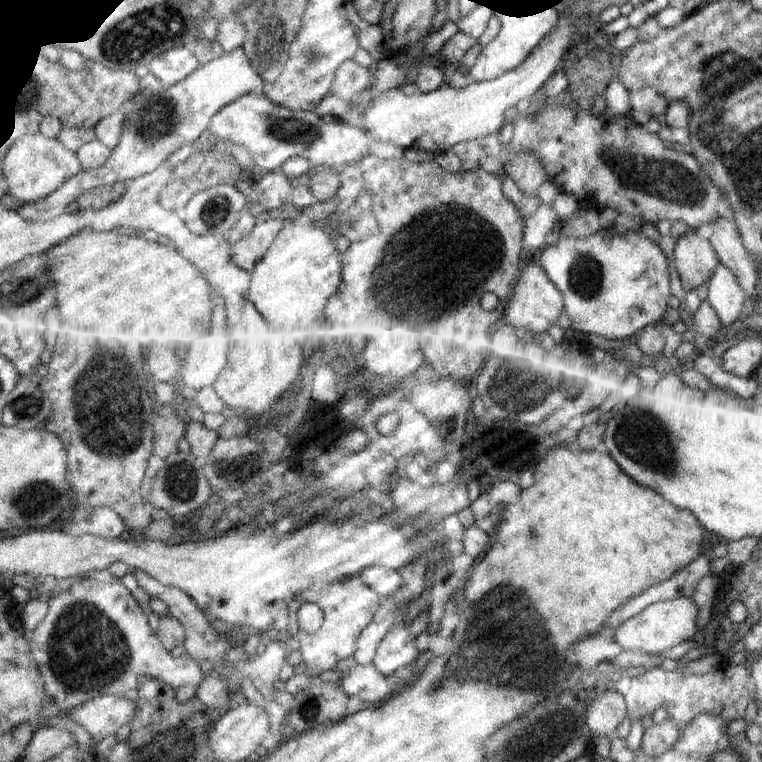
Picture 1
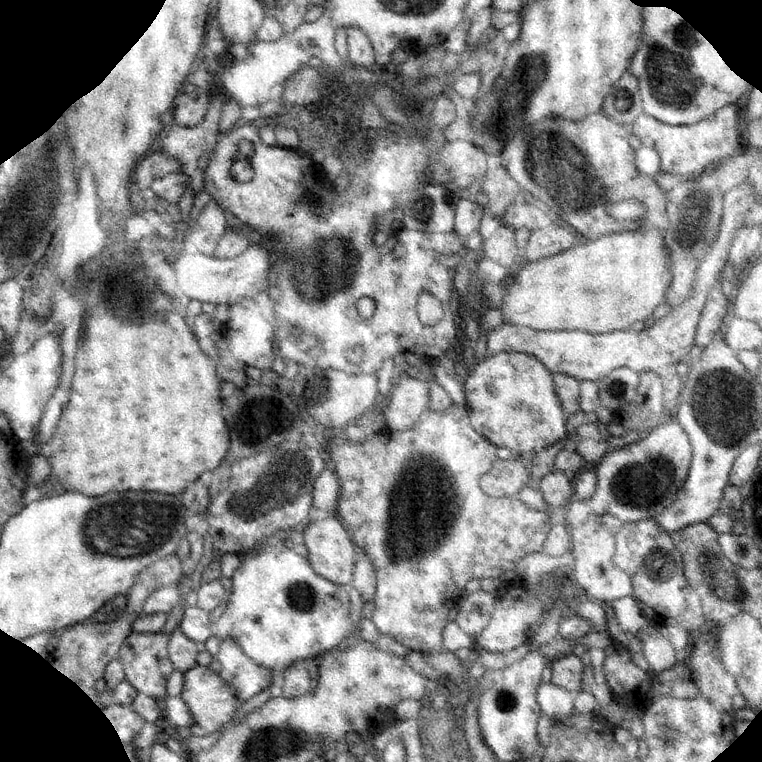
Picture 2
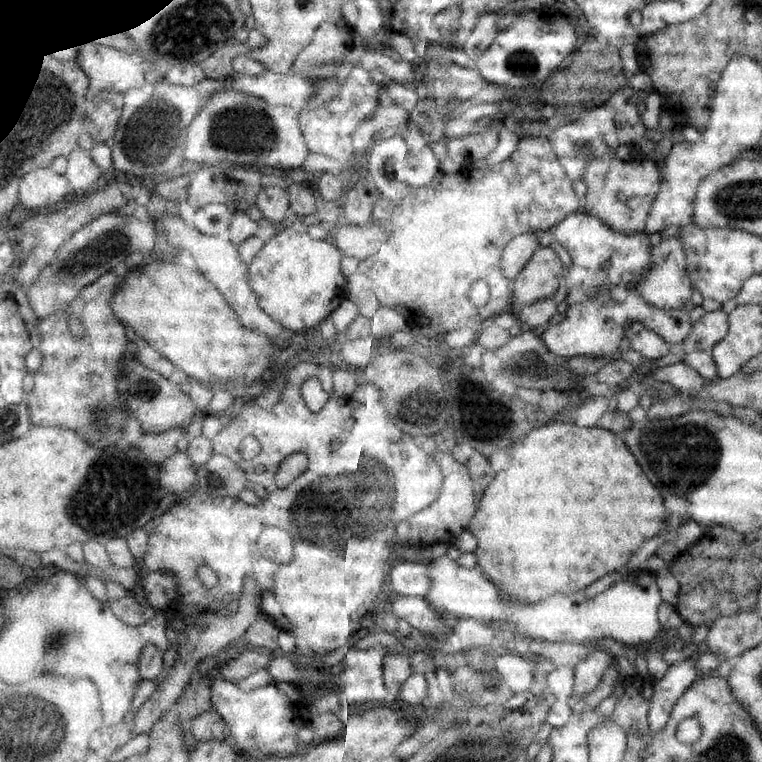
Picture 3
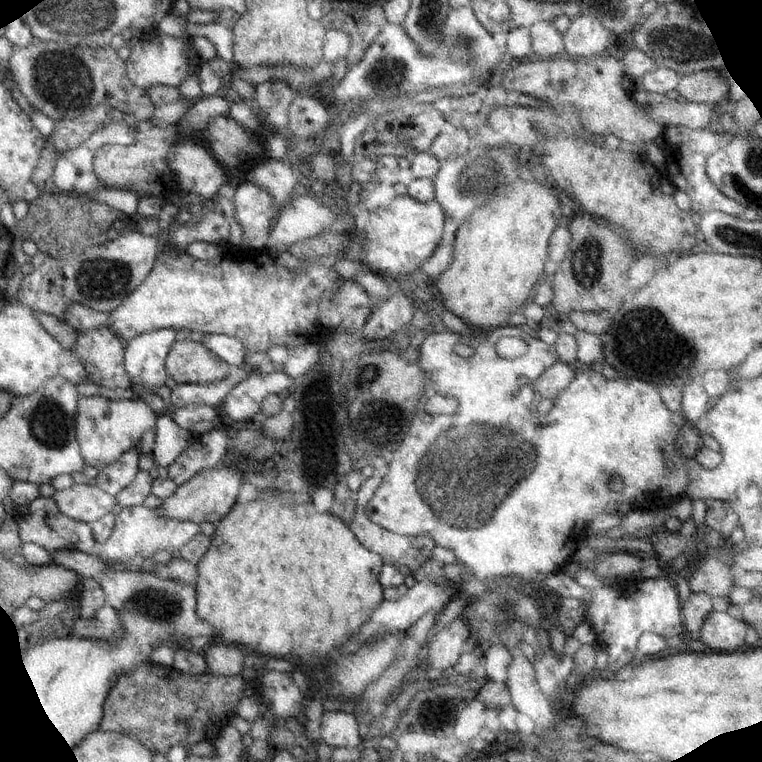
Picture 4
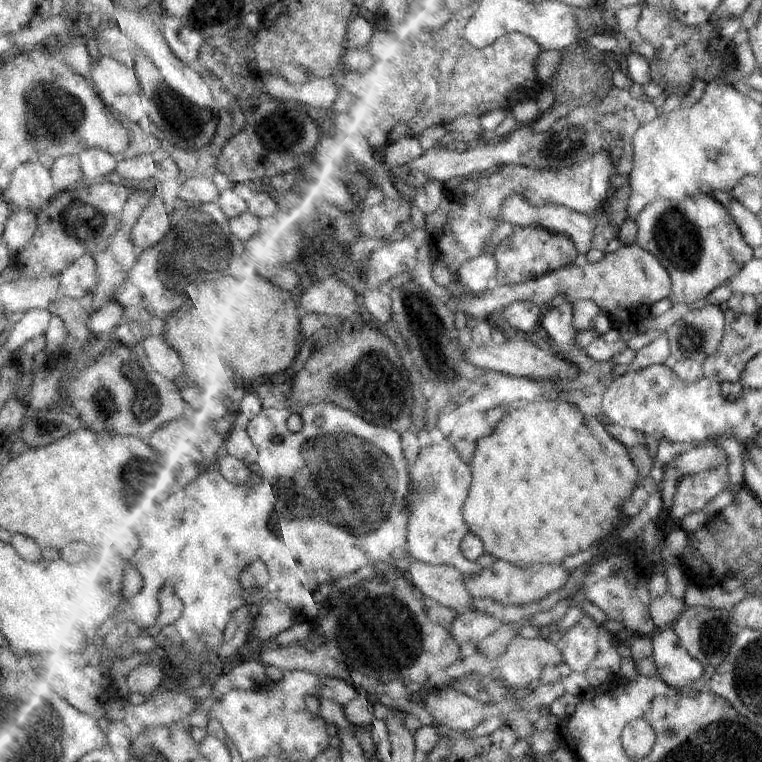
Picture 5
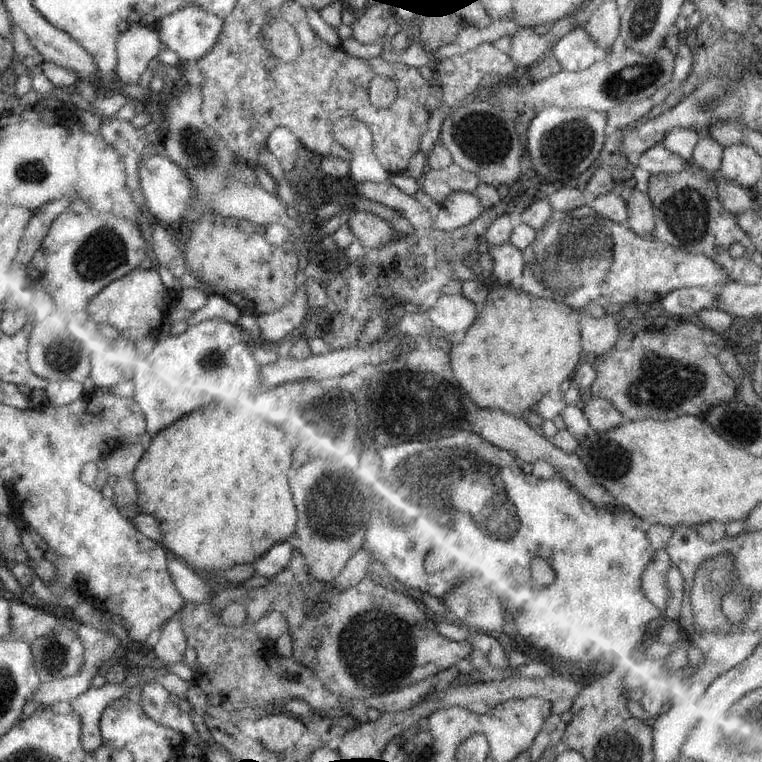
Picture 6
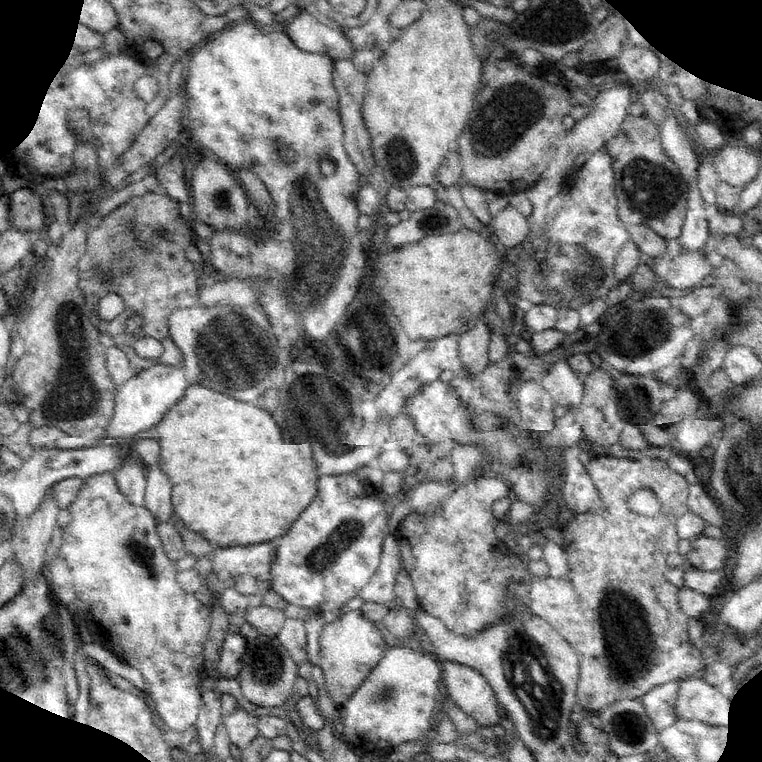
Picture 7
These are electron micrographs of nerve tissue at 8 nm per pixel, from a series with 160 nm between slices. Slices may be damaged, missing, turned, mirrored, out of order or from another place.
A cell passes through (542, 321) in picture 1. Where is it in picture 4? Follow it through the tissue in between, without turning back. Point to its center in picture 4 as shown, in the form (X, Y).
(189, 361)

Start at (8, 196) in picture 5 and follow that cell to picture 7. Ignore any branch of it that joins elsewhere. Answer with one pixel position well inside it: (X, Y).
(735, 165)

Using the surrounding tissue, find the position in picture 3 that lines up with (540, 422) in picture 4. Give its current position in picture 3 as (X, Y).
(259, 504)

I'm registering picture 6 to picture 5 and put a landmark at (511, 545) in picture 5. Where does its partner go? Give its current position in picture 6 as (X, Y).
(242, 557)

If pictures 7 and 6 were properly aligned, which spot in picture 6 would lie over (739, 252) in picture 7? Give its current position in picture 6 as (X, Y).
(670, 112)

